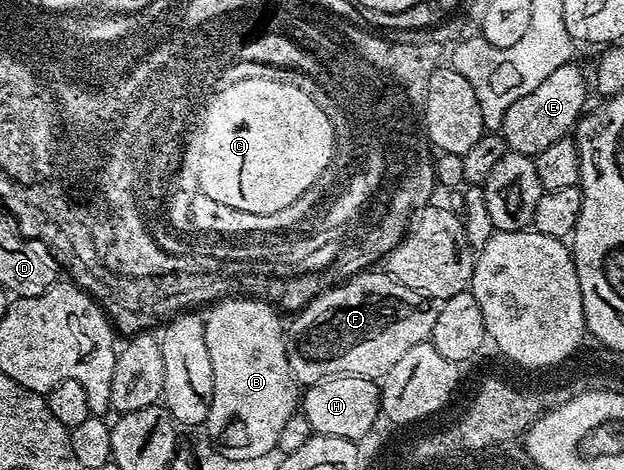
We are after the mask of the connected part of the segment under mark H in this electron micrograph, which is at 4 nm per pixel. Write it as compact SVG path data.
M328 377L324 381L318 381L314 385L309 386L301 394L300 397L300 411L303 415L308 419L308 423L310 424L311 430L315 434L322 434L324 436L342 436L346 440L350 440L352 442L358 443L361 442L361 437L365 435L366 432L369 431L370 428L374 425L374 420L379 420L380 417L380 393L376 388L375 382L373 380L367 379L365 377Z

